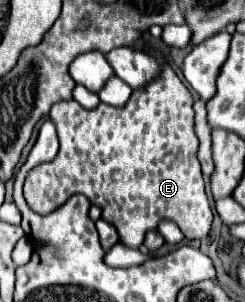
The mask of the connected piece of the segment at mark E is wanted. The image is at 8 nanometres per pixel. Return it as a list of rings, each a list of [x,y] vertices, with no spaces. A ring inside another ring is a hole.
[[[148,47],[146,51],[158,59],[160,75],[148,85],[134,89],[124,107],[100,103],[96,109],[84,109],[76,101],[62,101],[50,109],[50,119],[54,121],[60,139],[60,151],[54,161],[34,167],[24,183],[24,197],[30,209],[40,215],[54,211],[76,193],[86,195],[92,205],[102,209],[102,219],[116,227],[118,241],[132,249],[142,245],[148,231],[158,231],[160,221],[174,221],[186,239],[204,239],[214,217],[196,157],[198,137],[194,133],[194,99],[160,49]]]

